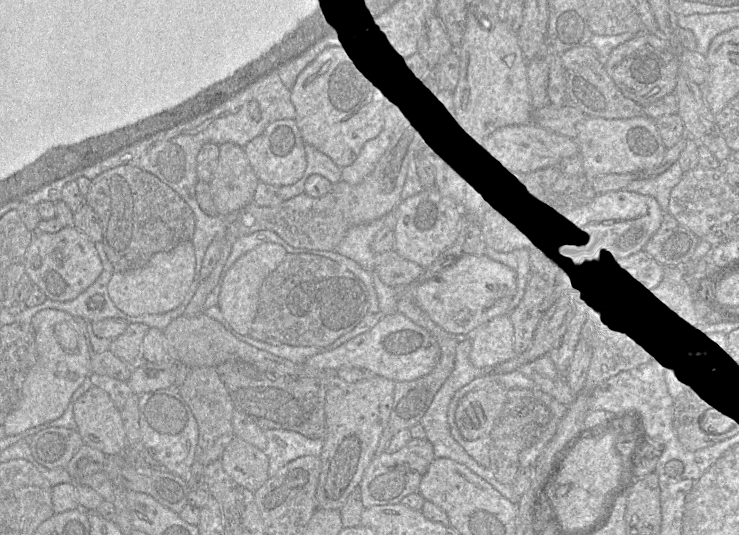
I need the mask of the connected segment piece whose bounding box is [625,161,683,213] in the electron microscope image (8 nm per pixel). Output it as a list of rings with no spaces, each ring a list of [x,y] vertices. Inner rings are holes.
[[[676,161],[666,171],[654,177],[637,177],[626,190],[648,195],[656,199],[663,213],[668,212],[671,190],[680,181],[683,171]]]

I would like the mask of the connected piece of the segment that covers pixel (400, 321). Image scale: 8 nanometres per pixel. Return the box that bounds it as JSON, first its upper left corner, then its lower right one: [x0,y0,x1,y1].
[303,312,440,382]

